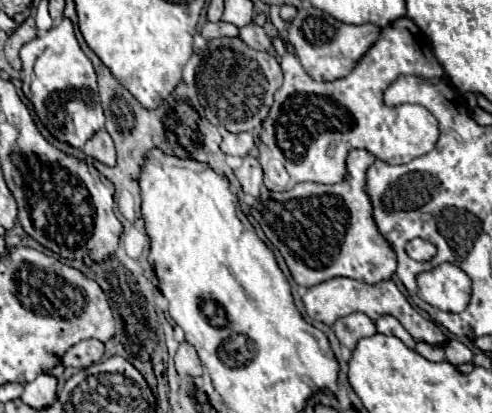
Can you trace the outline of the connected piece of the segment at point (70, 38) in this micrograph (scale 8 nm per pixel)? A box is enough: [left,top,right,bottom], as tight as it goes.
[21,19,105,149]

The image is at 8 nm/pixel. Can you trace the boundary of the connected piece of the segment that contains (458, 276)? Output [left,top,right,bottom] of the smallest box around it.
[417,263,471,313]

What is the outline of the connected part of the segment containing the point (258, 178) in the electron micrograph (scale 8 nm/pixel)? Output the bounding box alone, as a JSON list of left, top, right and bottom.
[235,155,263,197]

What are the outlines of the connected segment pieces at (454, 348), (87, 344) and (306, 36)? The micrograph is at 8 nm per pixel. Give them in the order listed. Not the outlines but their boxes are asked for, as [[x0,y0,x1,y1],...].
[[443,339,473,365],[61,339,105,369],[289,7,381,81]]

